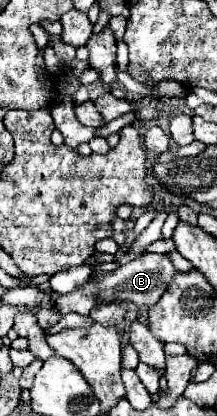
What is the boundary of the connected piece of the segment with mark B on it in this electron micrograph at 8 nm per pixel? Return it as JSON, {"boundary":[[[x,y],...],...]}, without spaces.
{"boundary":[[[143,254],[135,260],[131,260],[125,266],[119,266],[111,272],[91,276],[83,286],[77,286],[69,294],[59,294],[59,292],[49,292],[49,302],[59,310],[61,316],[69,312],[79,312],[81,316],[89,316],[93,308],[101,304],[111,304],[111,302],[133,302],[137,308],[143,306],[153,306],[161,294],[165,292],[165,286],[173,280],[173,274],[177,270],[173,268],[171,260],[167,254]]]}

